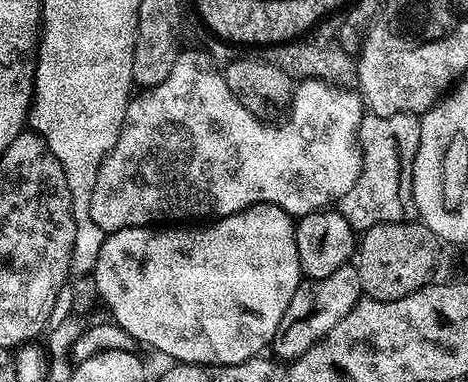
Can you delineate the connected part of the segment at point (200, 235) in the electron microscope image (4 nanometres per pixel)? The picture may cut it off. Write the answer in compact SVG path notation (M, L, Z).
M252 205L235 215L216 218L212 223L193 223L188 227L146 227L136 225L130 229L120 229L108 234L99 251L97 266L91 276L97 284L97 296L109 308L108 316L123 331L127 331L142 346L150 345L161 353L173 357L174 362L187 365L238 365L252 357L264 354L270 348L279 319L291 303L291 295L300 287L303 280L299 263L299 247L295 247L295 221L287 211L274 205Z

